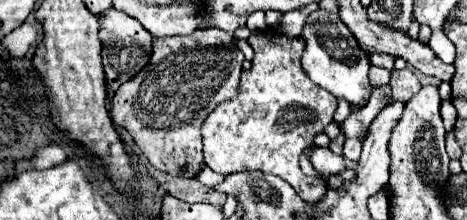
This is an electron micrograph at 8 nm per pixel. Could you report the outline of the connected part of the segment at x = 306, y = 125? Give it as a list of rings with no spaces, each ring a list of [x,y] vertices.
[[[261,32],[251,34],[249,44],[255,56],[251,70],[241,72],[239,96],[215,108],[203,122],[205,164],[219,174],[245,170],[275,174],[289,182],[305,202],[315,204],[327,192],[327,182],[305,176],[299,168],[299,156],[333,122],[337,98],[311,84],[305,74],[301,66],[301,54],[305,50],[303,36],[289,38],[281,32]]]

